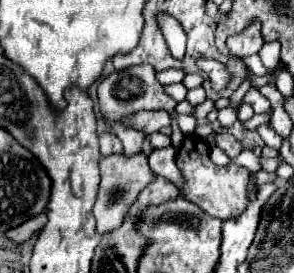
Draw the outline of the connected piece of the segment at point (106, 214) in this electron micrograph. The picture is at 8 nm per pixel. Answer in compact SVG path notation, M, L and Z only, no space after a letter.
M124 152L122 154L110 154L110 156L104 156L100 160L100 176L102 176L102 182L100 182L100 188L98 188L98 198L96 198L96 204L94 204L94 218L96 218L96 230L100 234L104 232L110 232L114 228L118 228L128 212L128 208L136 202L138 194L150 184L154 182L156 174L150 170L148 166L148 156L138 152L134 156L126 156Z

